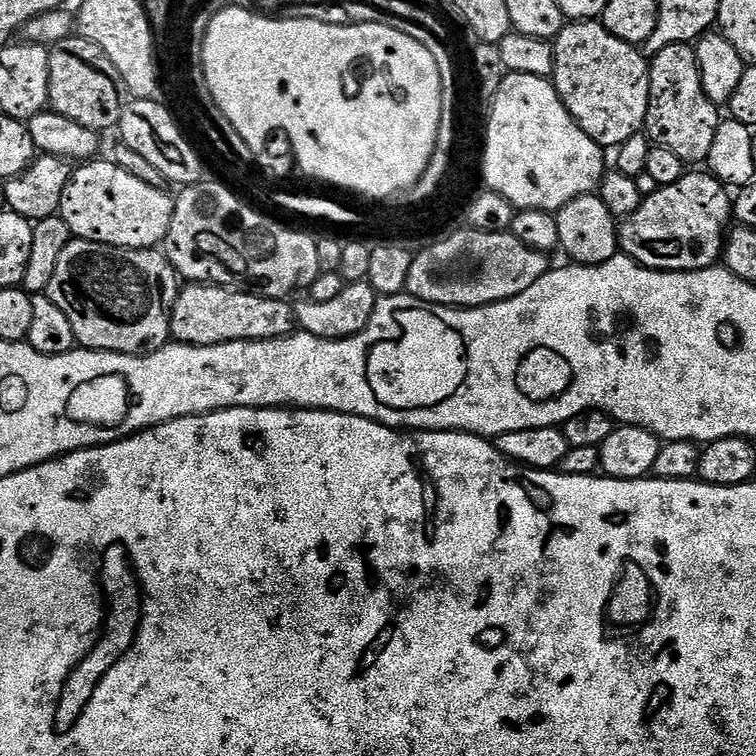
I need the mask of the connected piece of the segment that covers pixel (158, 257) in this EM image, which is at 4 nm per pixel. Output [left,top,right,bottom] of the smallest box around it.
[53,238,181,352]

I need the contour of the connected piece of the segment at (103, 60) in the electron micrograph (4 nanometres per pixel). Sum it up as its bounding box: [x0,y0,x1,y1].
[50,34,126,133]

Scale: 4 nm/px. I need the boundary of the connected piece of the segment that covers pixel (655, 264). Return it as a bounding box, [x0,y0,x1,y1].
[619,171,734,272]

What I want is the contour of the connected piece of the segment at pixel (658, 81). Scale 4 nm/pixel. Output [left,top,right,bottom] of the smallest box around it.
[646,43,722,162]

